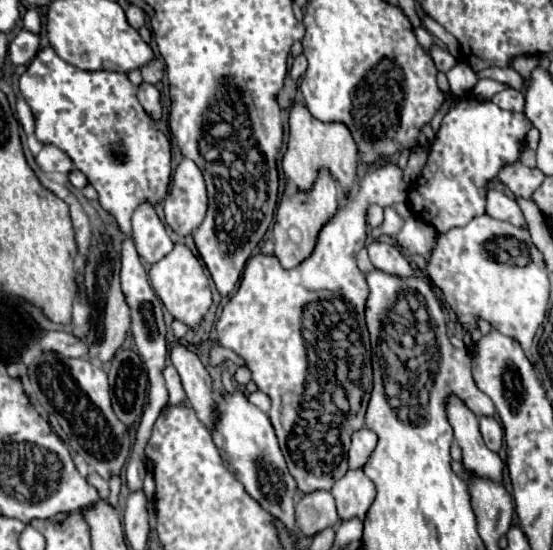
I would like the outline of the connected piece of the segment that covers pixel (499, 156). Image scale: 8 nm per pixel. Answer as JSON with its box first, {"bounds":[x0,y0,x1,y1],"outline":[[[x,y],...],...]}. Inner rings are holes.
{"bounds":[409,95,531,233],"outline":[[[475,95],[455,99],[429,149],[427,165],[409,193],[411,211],[419,219],[431,223],[439,233],[467,225],[473,217],[483,215],[487,183],[497,177],[505,163],[519,159],[519,151],[529,129],[531,121],[525,113],[503,111],[495,103]]]}

